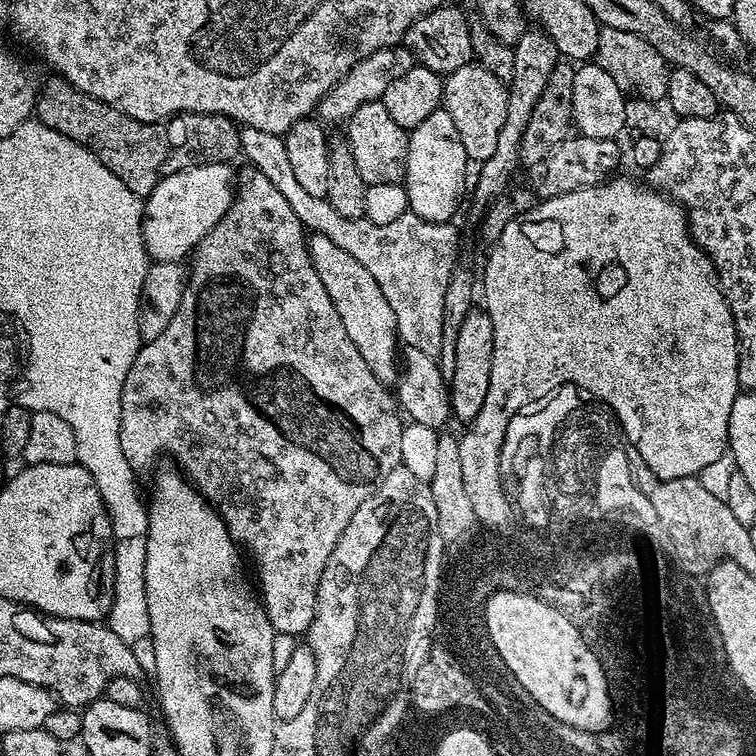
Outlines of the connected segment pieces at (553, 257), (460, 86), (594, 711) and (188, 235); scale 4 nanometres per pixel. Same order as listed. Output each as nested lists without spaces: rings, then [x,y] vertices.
[[[619,176],[609,178],[603,184],[592,184],[588,188],[579,188],[561,196],[541,199],[537,208],[515,215],[495,244],[487,249],[482,308],[490,314],[490,322],[494,322],[494,358],[490,362],[490,387],[486,390],[486,402],[482,402],[482,410],[478,410],[478,418],[474,418],[472,423],[463,429],[464,436],[459,437],[462,479],[466,486],[466,494],[470,498],[470,506],[474,506],[474,514],[485,529],[496,530],[500,527],[501,521],[508,516],[508,505],[504,503],[507,494],[501,484],[500,451],[504,448],[504,435],[512,428],[511,419],[516,416],[520,405],[525,404],[525,401],[533,400],[533,397],[540,396],[545,389],[553,386],[586,386],[592,392],[600,393],[608,403],[612,403],[612,407],[616,407],[624,420],[624,428],[628,428],[624,440],[636,448],[638,454],[642,454],[646,466],[650,466],[650,470],[654,470],[654,474],[660,480],[696,476],[703,468],[710,466],[710,462],[722,458],[722,454],[729,451],[730,410],[742,391],[738,378],[740,348],[736,345],[734,318],[720,289],[716,267],[712,265],[711,258],[692,241],[688,232],[688,214],[676,201],[669,200],[663,192],[647,183],[639,184],[636,180],[627,180],[626,177]]]
[[[473,62],[447,73],[442,106],[458,129],[458,138],[462,138],[462,147],[465,148],[469,161],[482,162],[490,158],[490,154],[494,154],[502,122],[506,122],[507,97],[505,81],[494,78],[494,74],[490,74],[490,70],[486,70],[481,64]]]
[[[502,594],[492,600],[492,608],[486,610],[486,623],[492,624],[492,636],[496,644],[500,644],[500,652],[504,655],[501,662],[508,660],[512,668],[516,668],[516,677],[524,680],[528,688],[532,688],[532,696],[540,700],[540,704],[548,704],[548,709],[556,712],[556,717],[572,720],[572,724],[580,724],[580,728],[597,728],[603,720],[608,720],[608,696],[604,696],[604,675],[596,668],[596,660],[588,656],[588,648],[580,644],[577,633],[566,627],[563,617],[556,616],[552,608],[544,608],[536,600],[524,600],[522,594]]]
[[[231,163],[199,164],[186,170],[178,170],[163,176],[154,190],[143,201],[143,224],[145,250],[156,262],[175,264],[183,261],[218,226],[218,222],[230,210],[234,199]]]

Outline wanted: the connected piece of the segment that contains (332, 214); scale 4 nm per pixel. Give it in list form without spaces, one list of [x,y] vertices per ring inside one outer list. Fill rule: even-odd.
[[[240,128],[240,151],[243,159],[252,163],[257,172],[270,178],[274,190],[290,202],[290,210],[298,214],[309,233],[330,238],[330,242],[342,246],[378,282],[390,310],[394,310],[396,335],[407,347],[422,350],[422,354],[439,357],[442,350],[442,310],[446,310],[446,286],[457,271],[456,259],[460,256],[460,236],[455,223],[435,224],[418,218],[412,212],[378,226],[365,220],[342,218],[326,198],[314,198],[294,178],[290,161],[286,158],[283,136],[266,134],[266,130]]]

